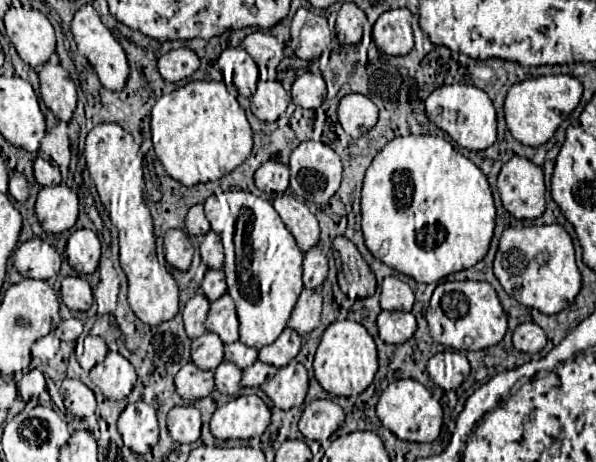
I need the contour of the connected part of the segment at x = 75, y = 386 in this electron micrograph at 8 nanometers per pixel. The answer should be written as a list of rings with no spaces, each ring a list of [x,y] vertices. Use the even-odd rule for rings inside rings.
[[[65,378],[61,384],[61,396],[63,396],[65,408],[79,418],[87,418],[95,412],[95,406],[97,406],[95,394],[81,380]]]

